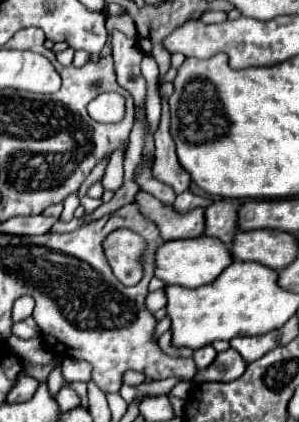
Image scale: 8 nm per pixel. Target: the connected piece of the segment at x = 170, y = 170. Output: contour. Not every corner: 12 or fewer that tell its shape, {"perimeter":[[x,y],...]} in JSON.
{"perimeter":[[169,106],[155,132],[153,174],[175,194],[189,188],[191,176],[177,160],[169,134]]}

